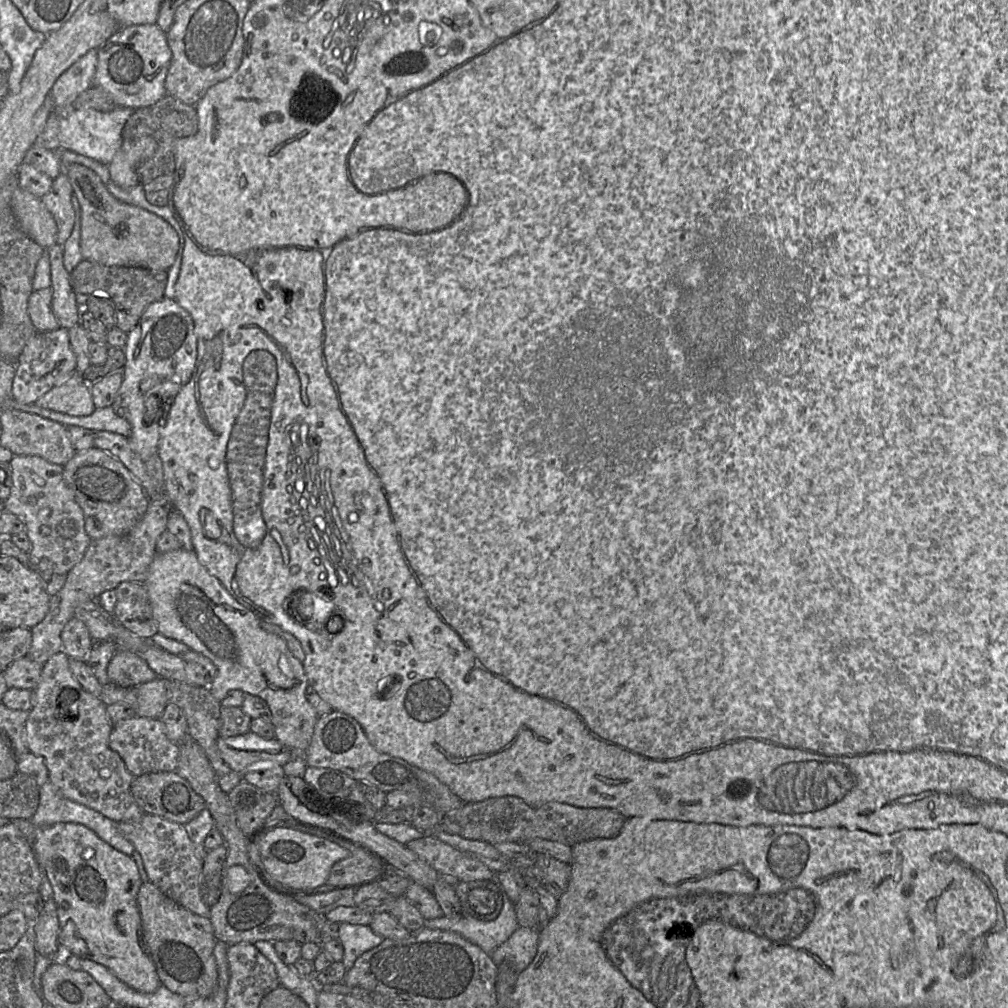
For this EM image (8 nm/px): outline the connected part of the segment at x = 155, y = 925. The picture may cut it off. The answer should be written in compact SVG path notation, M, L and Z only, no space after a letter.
M150 881L142 883L137 903L144 945L155 964L161 984L186 999L210 996L218 985L214 948L219 942L210 918L184 908Z

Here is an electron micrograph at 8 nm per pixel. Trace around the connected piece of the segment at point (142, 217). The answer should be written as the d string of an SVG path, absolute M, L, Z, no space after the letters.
M64 164L65 174L81 208L80 249L83 260L105 266L141 267L168 271L174 264L180 237L175 228L160 216L117 199L92 169L79 164Z

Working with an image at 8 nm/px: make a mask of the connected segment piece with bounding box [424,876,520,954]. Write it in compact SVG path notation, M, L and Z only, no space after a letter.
M497 876L491 880L453 881L453 885L462 911L453 917L443 915L435 919L425 919L426 927L458 933L487 954L491 954L520 927L514 904L509 900Z

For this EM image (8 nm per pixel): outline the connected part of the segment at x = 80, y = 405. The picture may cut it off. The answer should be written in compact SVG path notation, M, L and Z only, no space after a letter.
M73 373L60 385L40 397L33 404L70 416L89 416L95 410L90 384L82 374Z

